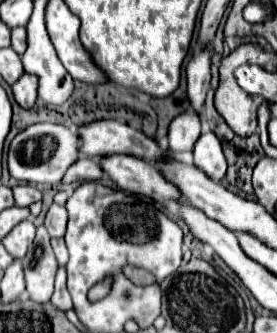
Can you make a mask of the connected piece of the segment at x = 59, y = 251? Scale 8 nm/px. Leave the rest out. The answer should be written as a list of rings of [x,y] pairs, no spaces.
[[[52,238],[52,248],[54,248],[54,254],[58,258],[58,264],[64,266],[68,262],[68,250],[64,244],[64,238]]]

